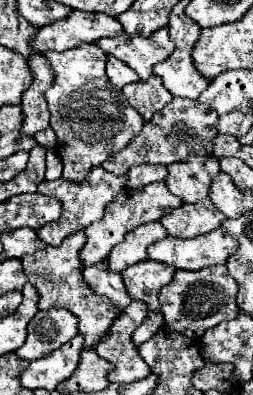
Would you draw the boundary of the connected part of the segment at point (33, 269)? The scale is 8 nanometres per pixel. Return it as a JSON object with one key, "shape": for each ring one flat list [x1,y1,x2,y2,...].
{"shape":[[78,231,76,235,70,235,64,239,64,243,60,247,46,247,34,255,26,255,22,259,24,263,24,273,28,277,28,281,36,287,40,299,38,299,38,307,42,311,52,309,52,307,62,307,68,309,70,313,74,313,78,317,78,331,86,337,84,347,90,347,98,337,102,337,102,333,110,327,110,323,120,315,120,311,110,303,110,299,96,295,86,281,82,279,82,275,78,275,80,271,80,249,84,247,86,237,84,231]]}

